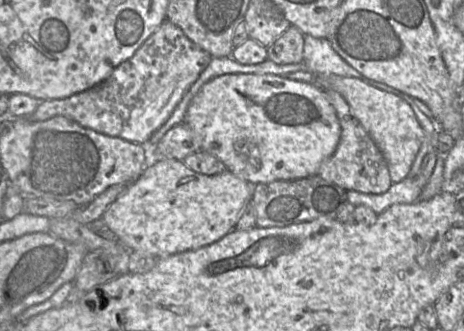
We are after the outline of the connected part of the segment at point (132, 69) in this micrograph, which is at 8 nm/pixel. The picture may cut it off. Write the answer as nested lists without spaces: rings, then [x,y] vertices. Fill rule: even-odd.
[[[164,20],[134,55],[118,65],[106,80],[67,98],[40,101],[37,109],[28,117],[44,121],[61,115],[96,132],[146,144],[151,135],[168,120],[212,58],[178,26]]]

